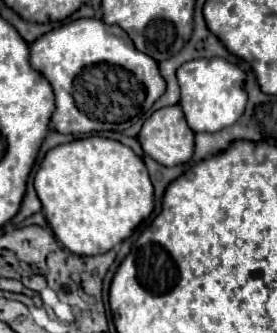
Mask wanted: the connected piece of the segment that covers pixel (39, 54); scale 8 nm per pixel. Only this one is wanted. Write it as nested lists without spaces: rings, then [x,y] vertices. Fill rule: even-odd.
[[[75,19],[65,23],[35,43],[31,43],[31,65],[47,77],[55,93],[55,113],[51,125],[59,133],[83,135],[91,131],[117,131],[127,129],[137,119],[147,115],[153,103],[165,93],[165,79],[159,73],[157,61],[135,49],[129,35],[117,25],[105,25],[101,19]]]

